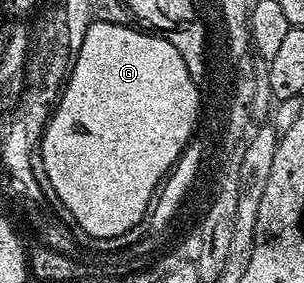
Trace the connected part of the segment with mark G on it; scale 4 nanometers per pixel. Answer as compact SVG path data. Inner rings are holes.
M96 21L92 23L84 36L83 47L80 48L73 60L75 60L74 71L71 72L70 78L68 74L68 81L65 83L62 96L46 125L45 133L40 138L40 154L42 152L42 168L40 166L40 170L53 197L55 199L58 197L66 205L67 212L71 214L69 217L74 222L81 220L82 226L86 226L86 230L94 230L94 234L118 234L118 230L126 230L126 226L130 226L130 222L134 222L134 218L138 218L138 214L142 214L142 206L146 206L146 194L151 194L150 186L158 179L160 168L165 168L168 159L174 158L176 144L181 144L182 137L190 131L192 87L184 76L182 62L176 61L175 54L166 54L166 46L158 43L155 35L129 30L122 22Z

